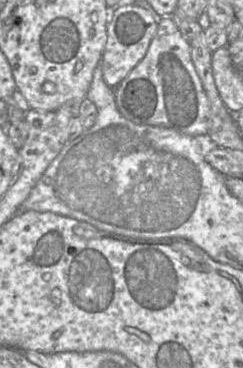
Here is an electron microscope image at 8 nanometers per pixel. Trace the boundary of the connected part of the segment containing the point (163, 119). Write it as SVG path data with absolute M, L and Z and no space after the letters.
M171 16L160 18L146 55L114 92L119 113L134 124L169 128L190 136L206 135L211 127L210 104L192 61L190 42L181 34Z

